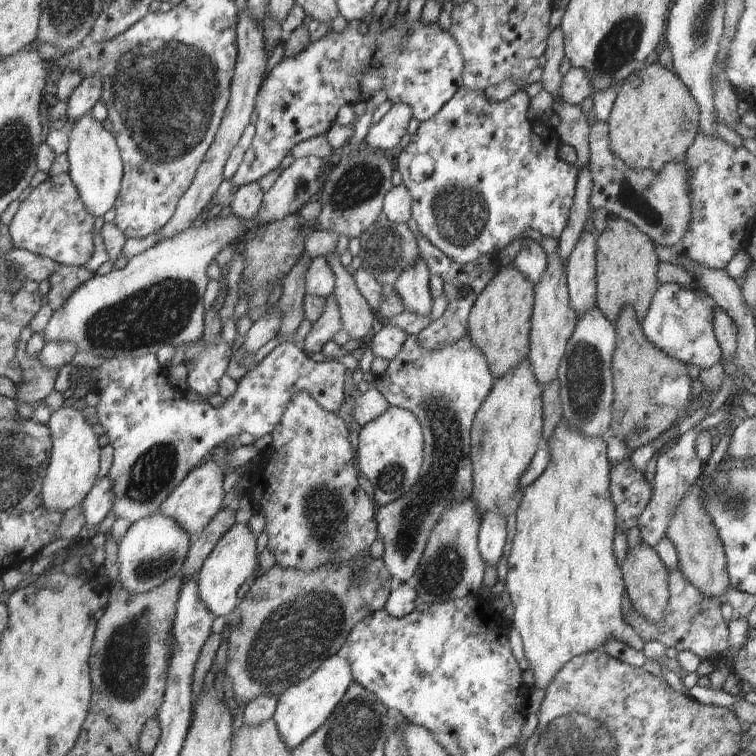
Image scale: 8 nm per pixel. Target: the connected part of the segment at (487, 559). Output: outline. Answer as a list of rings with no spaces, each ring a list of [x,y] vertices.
[[[485,513],[480,524],[478,551],[482,561],[494,568],[503,556],[507,522],[496,514]]]

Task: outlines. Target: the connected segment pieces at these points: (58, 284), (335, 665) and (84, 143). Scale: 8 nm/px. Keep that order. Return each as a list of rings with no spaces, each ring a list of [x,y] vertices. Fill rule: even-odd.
[[[59,265],[48,278],[50,280],[50,291],[47,294],[49,305],[54,312],[61,308],[62,304],[72,293],[75,292],[85,281],[92,279],[94,274],[87,270],[84,265]]]
[[[339,653],[327,659],[322,664],[322,667],[318,668],[318,671],[310,676],[310,679],[293,685],[277,697],[277,708],[272,720],[276,724],[279,736],[288,749],[294,750],[294,748],[298,747],[304,740],[307,740],[314,732],[317,732],[326,723],[326,720],[329,720],[330,714],[335,712],[335,709],[346,695],[352,682],[353,677],[350,666],[347,664],[343,654]]]
[[[88,114],[78,123],[68,126],[69,144],[66,158],[69,161],[68,175],[78,190],[86,211],[94,218],[106,214],[115,206],[123,180],[124,164],[114,136],[100,122]]]

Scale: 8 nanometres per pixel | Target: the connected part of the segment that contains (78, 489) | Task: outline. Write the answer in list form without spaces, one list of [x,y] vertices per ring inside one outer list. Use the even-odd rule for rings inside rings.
[[[61,407],[57,412],[52,413],[47,426],[51,431],[51,456],[48,458],[49,464],[43,481],[41,502],[45,512],[64,514],[72,508],[78,507],[84,501],[88,492],[96,485],[101,460],[101,448],[92,426],[86,422],[82,412],[75,410],[73,407]]]

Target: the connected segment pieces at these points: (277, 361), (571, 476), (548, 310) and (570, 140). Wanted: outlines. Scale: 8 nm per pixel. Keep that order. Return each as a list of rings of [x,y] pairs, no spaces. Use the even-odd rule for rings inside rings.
[[[284,341],[254,369],[248,368],[247,374],[237,382],[237,392],[220,408],[214,408],[204,399],[195,402],[186,400],[187,390],[169,382],[168,371],[160,366],[155,354],[138,359],[106,359],[98,368],[84,369],[79,377],[72,375],[70,387],[75,390],[85,387],[86,392],[98,395],[96,416],[113,449],[113,464],[107,475],[113,493],[111,511],[116,519],[122,518],[132,524],[154,515],[183,478],[197,468],[203,458],[207,459],[209,452],[218,444],[241,433],[248,433],[256,439],[271,434],[290,400],[300,391],[308,392],[327,412],[337,414],[345,398],[345,370],[345,366],[338,361],[316,363],[302,348],[298,349],[294,342]]]
[[[563,418],[548,440],[544,440],[551,450],[551,462],[546,471],[532,484],[522,488],[524,498],[520,502],[520,507],[516,512],[516,536],[512,541],[512,551],[508,558],[508,577],[506,578],[506,588],[510,593],[512,603],[514,603],[514,620],[513,626],[520,634],[524,643],[524,655],[530,663],[529,670],[534,673],[536,689],[548,689],[554,676],[570,660],[576,656],[602,649],[608,640],[620,640],[634,650],[640,651],[645,644],[635,633],[634,630],[622,619],[622,592],[625,590],[621,568],[613,554],[613,541],[617,530],[617,521],[615,518],[615,507],[610,491],[611,467],[607,458],[607,447],[605,439],[600,437],[590,437],[580,435],[579,433],[569,430]]]
[[[557,250],[548,256],[547,272],[542,281],[535,286],[535,302],[531,317],[529,358],[527,362],[534,379],[542,387],[557,380],[557,373],[564,357],[568,340],[574,333],[578,318],[570,307],[565,266],[559,258]]]
[[[560,102],[553,105],[552,110],[560,118],[560,126],[554,129],[561,141],[572,146],[577,153],[575,168],[582,169],[589,164],[589,124],[587,116],[578,106],[562,105]]]

